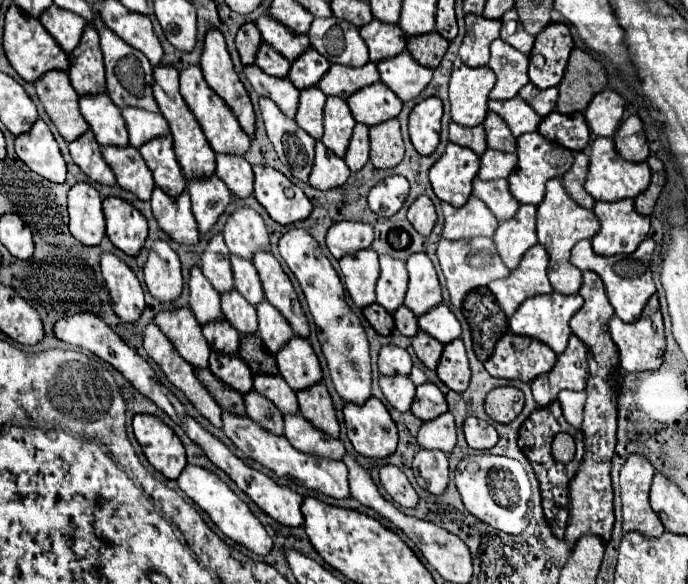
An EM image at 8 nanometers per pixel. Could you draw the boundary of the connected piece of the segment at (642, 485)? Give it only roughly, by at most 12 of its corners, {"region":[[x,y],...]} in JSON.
{"region":[[629,456],[621,468],[623,534],[659,538],[649,508],[653,466]]}

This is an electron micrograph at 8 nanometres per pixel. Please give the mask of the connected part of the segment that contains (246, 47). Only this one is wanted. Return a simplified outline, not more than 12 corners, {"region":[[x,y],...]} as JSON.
{"region":[[251,22],[237,32],[235,44],[243,66],[255,62],[261,32]]}

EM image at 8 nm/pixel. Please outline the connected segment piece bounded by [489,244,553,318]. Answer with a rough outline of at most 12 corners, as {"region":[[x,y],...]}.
{"region":[[529,248],[521,264],[489,290],[509,318],[523,300],[551,294],[549,254]]}

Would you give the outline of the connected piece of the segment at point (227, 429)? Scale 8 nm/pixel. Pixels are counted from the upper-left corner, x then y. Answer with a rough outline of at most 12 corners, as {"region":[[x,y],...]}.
{"region":[[223,412],[223,432],[279,478],[351,496],[347,466],[297,452],[247,416]]}

